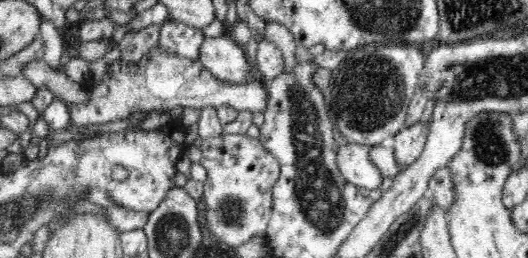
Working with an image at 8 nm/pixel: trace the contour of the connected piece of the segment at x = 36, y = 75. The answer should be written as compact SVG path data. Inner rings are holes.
M63 51L62 70L57 72L56 69L52 69L45 60L32 60L32 63L28 63L24 67L22 74L28 82L34 85L34 88L48 89L54 94L55 99L62 100L66 104L81 104L86 100L89 100L89 89L85 85L85 81L75 83L69 81L64 73L64 66L70 59L70 55L67 51Z

